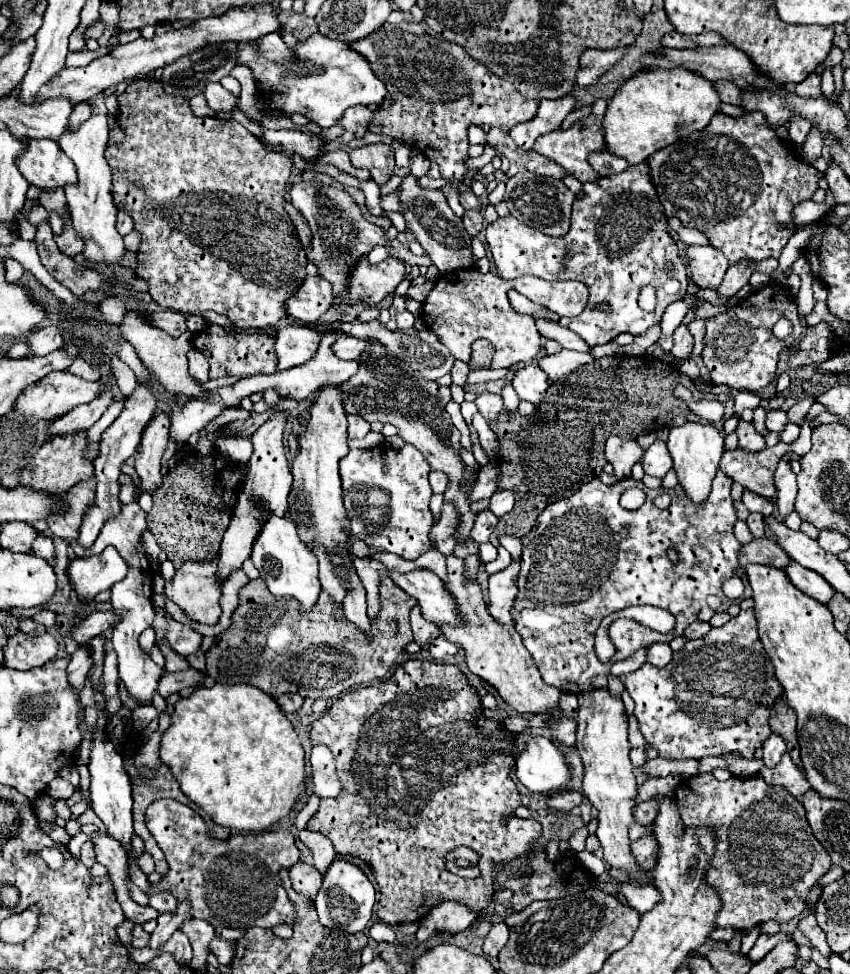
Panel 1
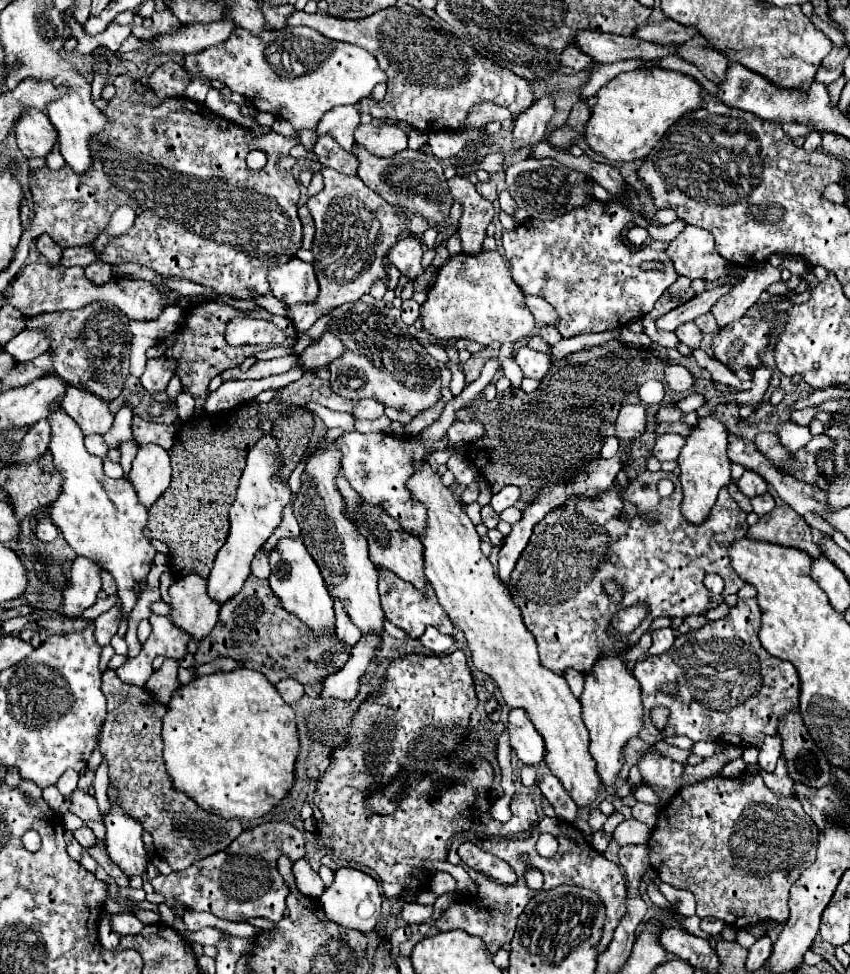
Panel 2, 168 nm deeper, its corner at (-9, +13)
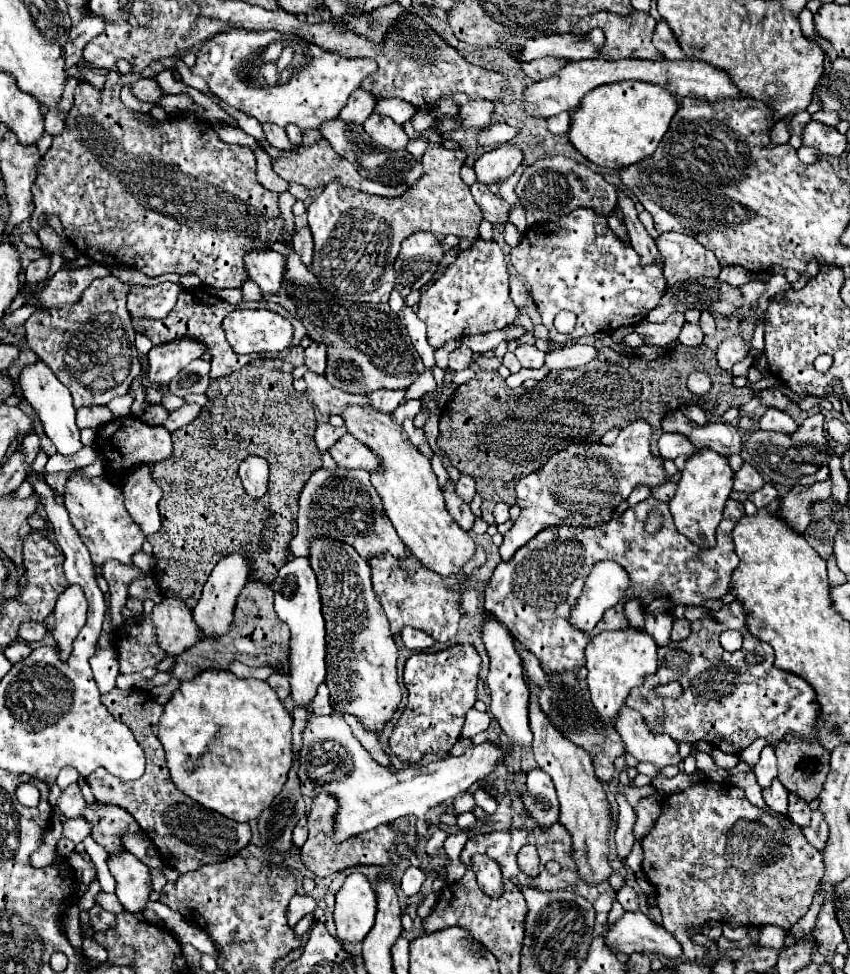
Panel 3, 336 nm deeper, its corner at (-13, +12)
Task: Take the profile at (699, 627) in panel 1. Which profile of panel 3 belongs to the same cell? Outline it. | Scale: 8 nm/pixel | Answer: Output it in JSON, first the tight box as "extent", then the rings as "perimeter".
{"extent":[671,619,691,641],"perimeter":[[[675,619],[673,633],[671,633],[671,641],[683,641],[683,639],[689,637],[689,633],[691,633],[689,621],[687,619]]]}

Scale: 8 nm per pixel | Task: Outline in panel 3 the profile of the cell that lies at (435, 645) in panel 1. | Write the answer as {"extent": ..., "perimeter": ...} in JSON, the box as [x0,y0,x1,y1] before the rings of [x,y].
{"extent":[399,627,435,651],"perimeter":[[[411,627],[401,629],[399,637],[401,637],[403,645],[405,645],[407,649],[413,649],[413,651],[423,651],[423,649],[427,649],[427,647],[431,647],[431,645],[435,643],[427,633],[417,631],[417,629],[411,629]]]}

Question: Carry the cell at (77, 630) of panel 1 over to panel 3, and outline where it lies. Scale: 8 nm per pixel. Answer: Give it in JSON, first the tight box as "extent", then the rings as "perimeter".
{"extent":[19,621,47,643],"perimeter":[[[27,621],[27,623],[19,625],[19,641],[25,641],[25,643],[37,643],[45,637],[45,633],[47,633],[45,623]]]}

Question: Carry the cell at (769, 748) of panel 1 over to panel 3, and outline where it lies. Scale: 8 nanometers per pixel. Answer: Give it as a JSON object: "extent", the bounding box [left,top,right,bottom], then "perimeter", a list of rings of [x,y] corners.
{"extent":[753,747,777,789],"perimeter":[[[765,747],[765,749],[761,751],[761,759],[757,761],[753,773],[755,773],[757,783],[759,783],[763,789],[771,785],[771,781],[777,777],[777,759],[775,759],[773,747]]]}

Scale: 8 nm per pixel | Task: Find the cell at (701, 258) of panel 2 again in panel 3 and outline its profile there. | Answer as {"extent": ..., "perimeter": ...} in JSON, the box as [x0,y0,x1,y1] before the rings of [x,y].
{"extent":[655,233,721,285],"perimeter":[[[661,233],[655,245],[665,261],[663,273],[669,285],[697,277],[717,277],[721,271],[715,255],[683,233]]]}

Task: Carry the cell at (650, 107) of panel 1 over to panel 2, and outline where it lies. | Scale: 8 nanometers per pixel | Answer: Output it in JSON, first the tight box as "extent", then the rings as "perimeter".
{"extent":[585,68,703,162],"perimeter":[[[639,68],[615,76],[591,108],[591,120],[585,128],[587,144],[617,162],[635,162],[645,158],[661,136],[687,112],[703,106],[703,86],[687,74],[665,68]]]}

